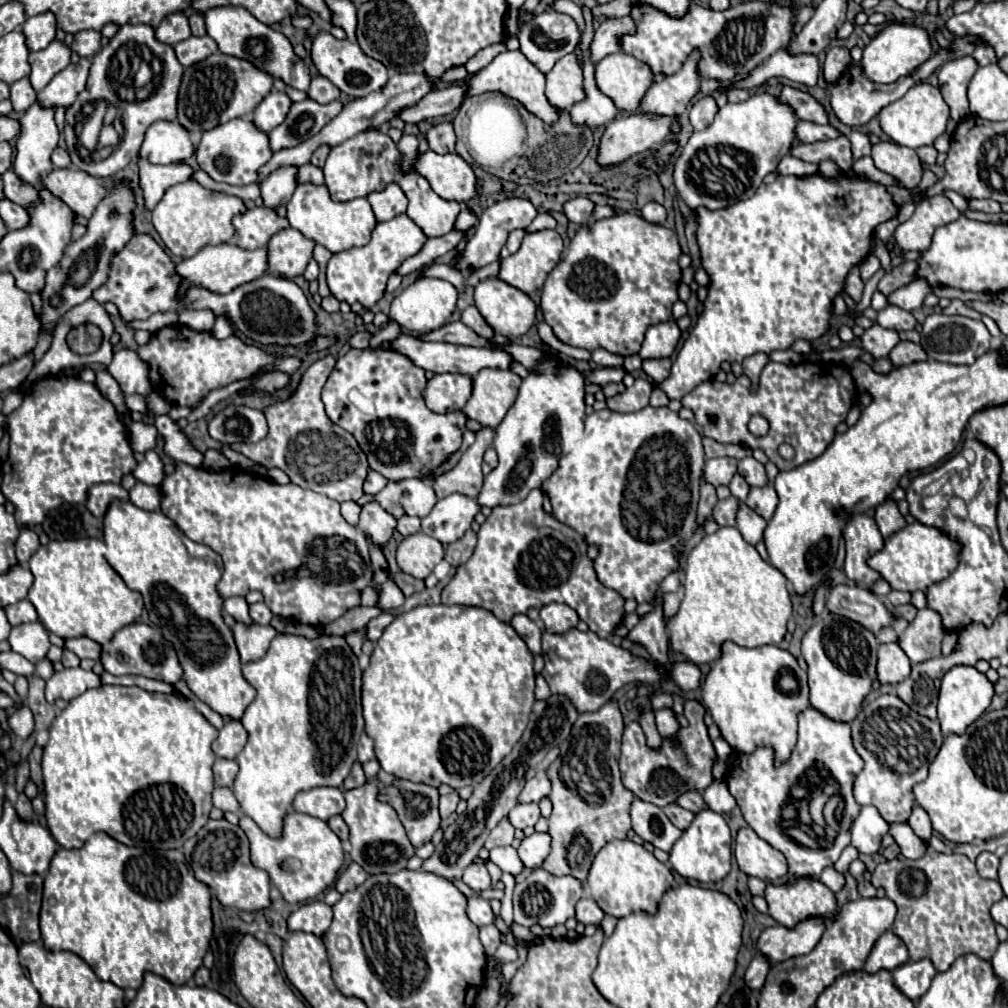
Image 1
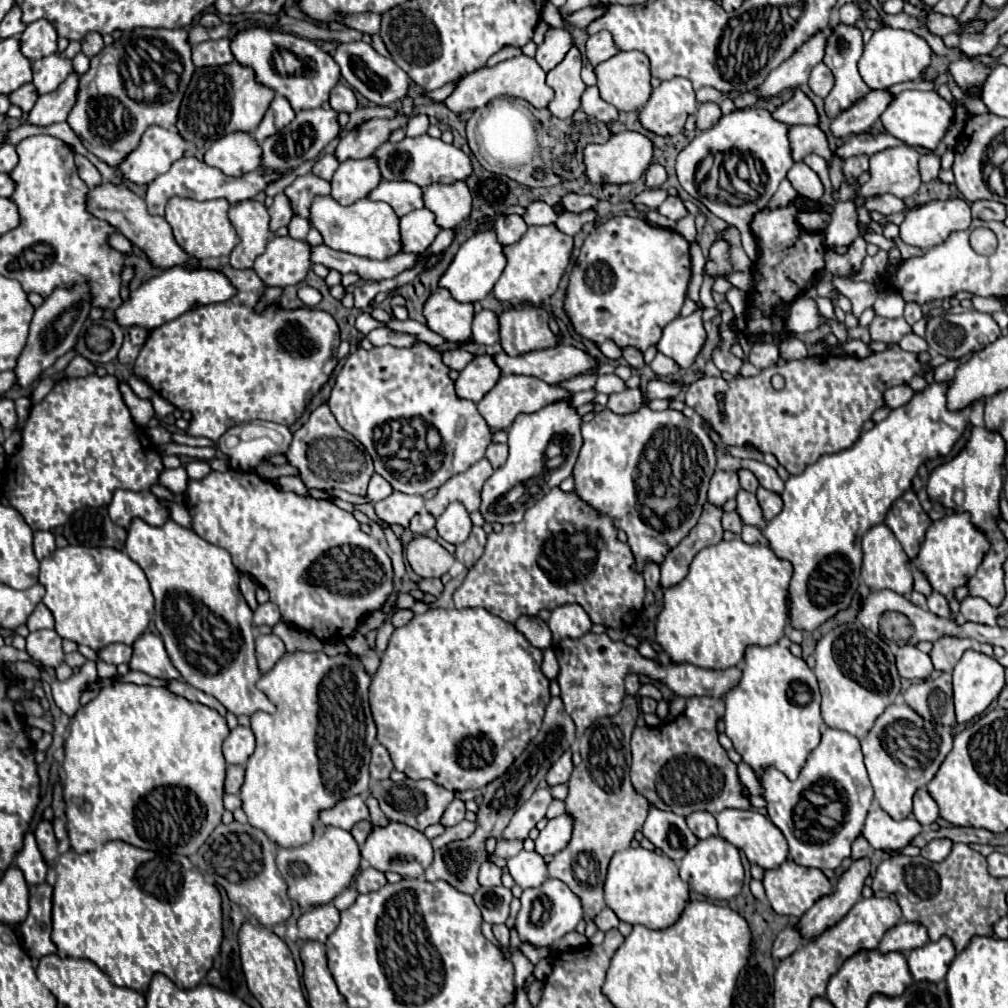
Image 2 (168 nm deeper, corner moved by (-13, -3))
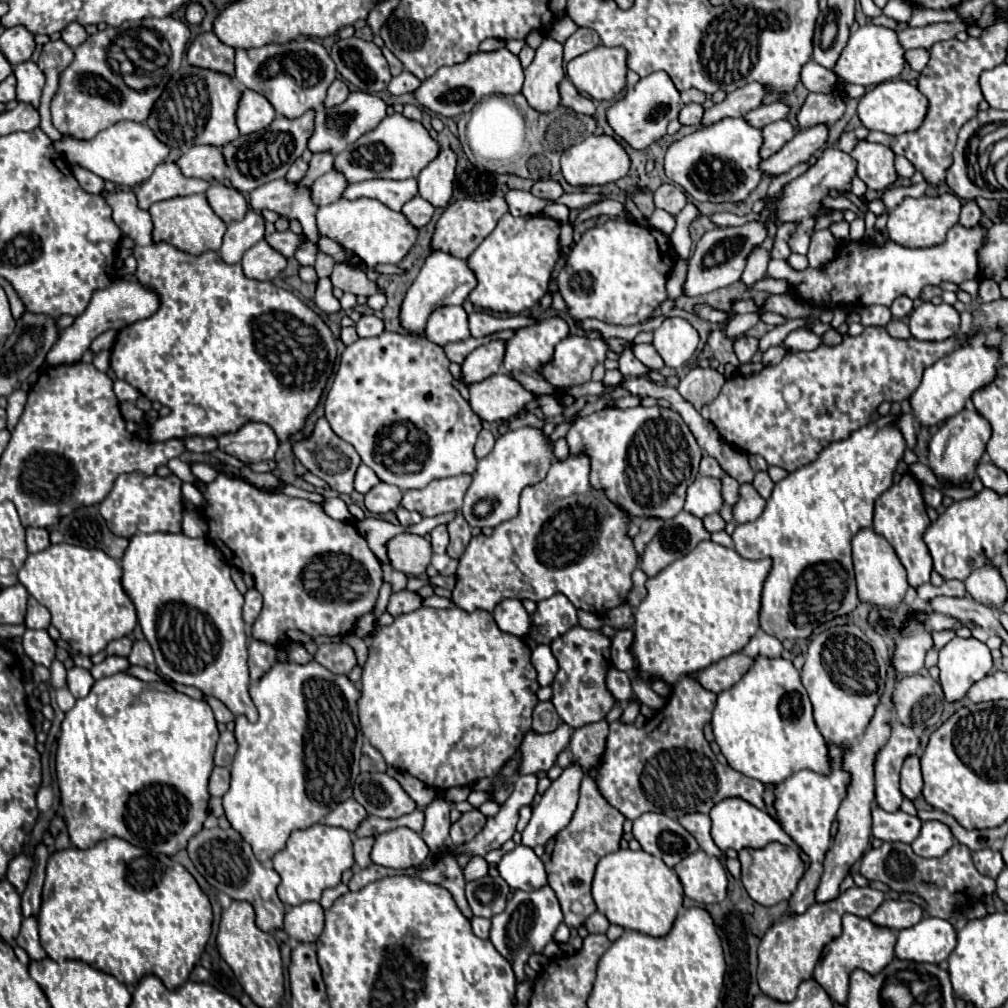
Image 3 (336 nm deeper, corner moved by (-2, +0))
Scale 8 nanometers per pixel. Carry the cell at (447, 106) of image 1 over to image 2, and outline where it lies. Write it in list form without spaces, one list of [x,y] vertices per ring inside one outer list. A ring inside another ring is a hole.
[[[399,110],[399,116],[397,120],[383,120],[383,118],[373,118],[373,120],[367,120],[365,124],[361,124],[359,128],[347,132],[333,156],[337,156],[339,162],[345,162],[345,160],[359,160],[359,158],[369,158],[377,146],[381,146],[383,142],[389,140],[389,134],[397,128],[403,128],[407,126],[407,120],[401,110]]]

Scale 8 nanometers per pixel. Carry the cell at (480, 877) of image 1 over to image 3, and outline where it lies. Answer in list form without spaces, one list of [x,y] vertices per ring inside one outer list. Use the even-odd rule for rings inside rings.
[[[472,857],[470,863],[464,867],[466,881],[476,881],[486,875],[488,875],[488,863],[484,861],[484,857]]]

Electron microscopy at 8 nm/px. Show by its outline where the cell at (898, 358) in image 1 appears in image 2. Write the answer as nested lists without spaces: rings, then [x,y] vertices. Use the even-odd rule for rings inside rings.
[[[909,332],[901,342],[899,342],[899,346],[903,348],[903,350],[907,350],[907,352],[915,352],[915,354],[919,354],[919,352],[927,352],[927,342],[921,338],[921,336],[917,336],[917,334],[913,334],[913,332]]]

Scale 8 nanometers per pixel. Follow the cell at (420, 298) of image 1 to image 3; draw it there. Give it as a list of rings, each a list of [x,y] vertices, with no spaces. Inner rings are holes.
[[[446,305],[438,307],[426,323],[426,337],[436,343],[454,343],[454,341],[464,341],[470,337],[468,331],[468,317],[462,305]]]

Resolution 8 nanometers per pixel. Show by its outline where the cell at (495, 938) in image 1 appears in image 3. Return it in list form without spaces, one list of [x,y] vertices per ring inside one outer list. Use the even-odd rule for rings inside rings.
[[[472,917],[472,929],[474,929],[474,933],[480,937],[480,939],[488,939],[490,937],[490,927],[492,927],[492,923],[490,923],[490,919],[482,919],[482,917]]]

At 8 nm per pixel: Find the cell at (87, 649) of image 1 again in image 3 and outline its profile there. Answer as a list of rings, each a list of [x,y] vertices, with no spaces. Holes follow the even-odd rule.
[[[122,637],[122,639],[116,639],[116,641],[110,641],[108,647],[106,647],[106,653],[108,655],[120,655],[120,657],[126,657],[132,649],[132,639],[128,637]]]

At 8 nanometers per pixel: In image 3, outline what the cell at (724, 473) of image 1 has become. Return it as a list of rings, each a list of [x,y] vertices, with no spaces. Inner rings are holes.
[[[698,477],[688,493],[686,493],[686,503],[684,509],[696,517],[706,517],[710,513],[718,513],[722,507],[722,481],[716,477]]]

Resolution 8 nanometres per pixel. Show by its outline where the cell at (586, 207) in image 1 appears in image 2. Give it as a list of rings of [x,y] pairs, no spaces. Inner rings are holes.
[[[569,192],[569,194],[565,194],[565,196],[561,198],[561,204],[563,204],[563,208],[569,210],[569,212],[583,212],[583,210],[591,210],[591,208],[597,204],[597,198]]]

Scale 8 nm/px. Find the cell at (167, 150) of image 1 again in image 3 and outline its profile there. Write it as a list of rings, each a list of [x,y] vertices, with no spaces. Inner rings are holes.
[[[136,121],[114,123],[110,129],[98,133],[94,141],[74,141],[72,137],[64,137],[62,141],[54,143],[54,147],[58,149],[60,155],[66,157],[66,161],[78,163],[90,169],[92,173],[96,173],[98,177],[126,187],[134,187],[146,181],[152,175],[154,167],[162,163],[170,153],[168,145],[158,141],[158,137],[154,137],[152,129],[146,123],[136,123]]]

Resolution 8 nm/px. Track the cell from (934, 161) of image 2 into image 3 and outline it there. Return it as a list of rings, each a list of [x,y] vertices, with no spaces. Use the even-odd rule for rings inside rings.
[[[896,157],[896,173],[898,173],[900,177],[910,179],[910,177],[916,173],[916,167],[914,167],[906,157]]]

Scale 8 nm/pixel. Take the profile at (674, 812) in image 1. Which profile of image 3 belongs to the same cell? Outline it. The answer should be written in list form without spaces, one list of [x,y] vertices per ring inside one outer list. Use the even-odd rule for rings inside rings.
[[[688,813],[688,815],[682,815],[678,821],[698,841],[700,849],[704,849],[710,855],[722,857],[722,851],[714,845],[712,837],[710,837],[710,817],[708,815],[704,815],[704,813]]]

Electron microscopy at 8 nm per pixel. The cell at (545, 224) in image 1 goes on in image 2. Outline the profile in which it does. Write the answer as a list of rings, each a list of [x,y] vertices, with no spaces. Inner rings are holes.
[[[561,212],[561,214],[557,216],[555,226],[557,226],[561,232],[565,232],[565,234],[575,236],[575,234],[581,230],[583,224],[593,222],[593,220],[595,220],[595,214],[593,214],[593,212],[581,212],[581,214],[575,214],[575,212]]]

